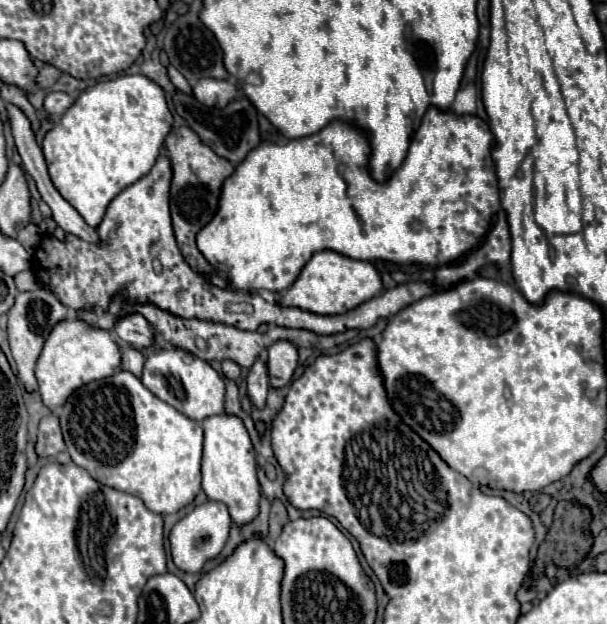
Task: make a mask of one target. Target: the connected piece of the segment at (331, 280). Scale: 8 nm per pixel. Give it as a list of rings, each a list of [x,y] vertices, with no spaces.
[[[321,250],[313,254],[313,258],[305,264],[297,280],[287,288],[287,292],[277,298],[277,304],[285,308],[301,308],[315,314],[343,314],[377,296],[381,288],[381,276],[371,262],[353,260],[335,250]]]

